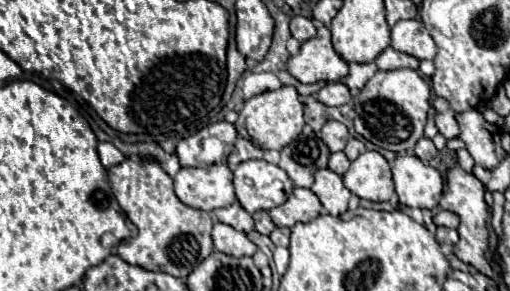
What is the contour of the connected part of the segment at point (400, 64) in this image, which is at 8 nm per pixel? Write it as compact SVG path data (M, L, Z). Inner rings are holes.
M391 46L385 48L375 64L379 66L379 70L395 70L395 68L411 68L411 70L419 70L419 60L415 56L409 56L409 54L403 54L403 52L397 52L393 50Z

